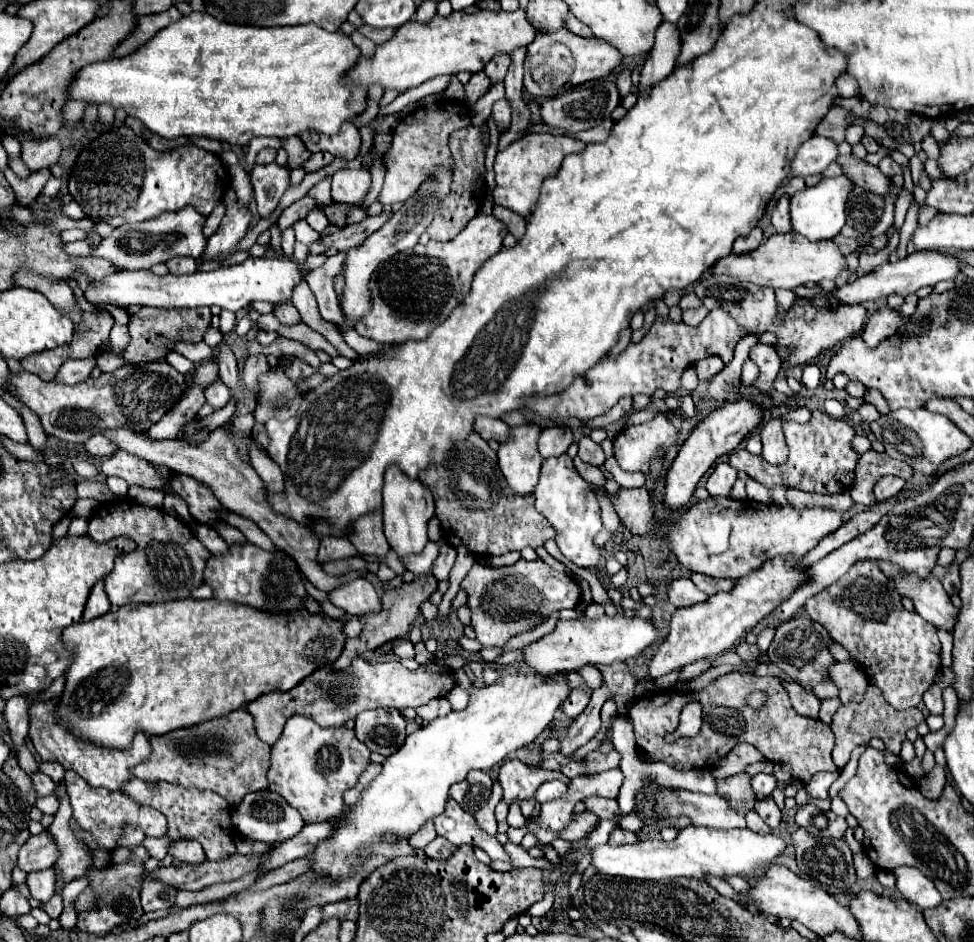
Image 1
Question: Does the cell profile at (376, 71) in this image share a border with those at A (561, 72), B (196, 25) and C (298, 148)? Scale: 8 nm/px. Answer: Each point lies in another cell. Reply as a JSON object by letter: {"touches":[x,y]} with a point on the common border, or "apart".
{"A":{"touches":[534,39]},"B":{"touches":[350,81]},"C":"apart"}

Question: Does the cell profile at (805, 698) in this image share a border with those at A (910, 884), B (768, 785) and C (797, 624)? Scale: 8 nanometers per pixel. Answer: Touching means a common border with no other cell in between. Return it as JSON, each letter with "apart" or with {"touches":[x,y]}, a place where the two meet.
{"A":"apart","B":"apart","C":{"touches":[801,685]}}

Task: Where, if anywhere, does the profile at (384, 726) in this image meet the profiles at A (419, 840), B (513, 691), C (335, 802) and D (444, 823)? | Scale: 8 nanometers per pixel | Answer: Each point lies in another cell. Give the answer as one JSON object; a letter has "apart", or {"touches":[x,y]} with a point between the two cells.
{"A":"apart","B":{"touches":[399,748]},"C":{"touches":[362,741]},"D":"apart"}

